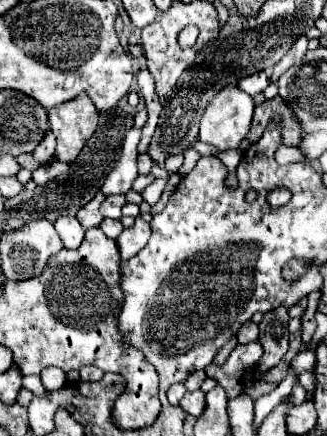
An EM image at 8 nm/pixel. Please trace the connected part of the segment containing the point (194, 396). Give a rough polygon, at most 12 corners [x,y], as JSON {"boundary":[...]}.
{"boundary":[[185,393],[179,407],[189,415],[201,415],[205,393]]}

